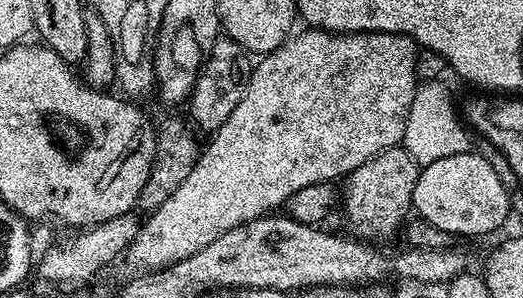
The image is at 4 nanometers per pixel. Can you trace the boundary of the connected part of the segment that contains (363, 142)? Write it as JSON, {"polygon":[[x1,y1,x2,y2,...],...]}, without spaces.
{"polygon":[[298,30,292,37,286,39,283,45,279,45,274,51,262,55,256,60,254,69,249,74,243,98,239,101,239,105,235,105,231,117,227,117,227,121,223,121,223,125,218,131,212,132,210,139,213,140,206,147,204,144,187,181,183,181,183,185,179,185,179,189,175,189,175,193,171,193,171,197,167,197,167,201,163,201,163,205,156,207,142,222,140,233,135,237,135,241,129,243,123,256,124,262,127,261,134,267,134,272,152,273,160,271,162,267,170,267,172,263,183,261,187,257,199,253,199,249,211,245,211,241,215,241,215,237,219,237,227,229,235,229,239,224,257,219,260,215,276,212,299,189,305,189,316,183,333,183,344,180,355,169,359,169,359,165,371,161,371,157,383,153,389,147,398,146,404,140,407,113,411,113,411,97,415,97,419,82,416,69,419,48,413,42,413,38,409,35,396,35,382,31,356,31,347,35,336,31,304,30]]}

